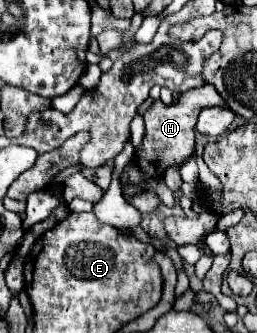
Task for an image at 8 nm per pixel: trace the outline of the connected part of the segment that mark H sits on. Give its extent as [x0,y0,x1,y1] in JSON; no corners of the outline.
[135,85,227,181]

